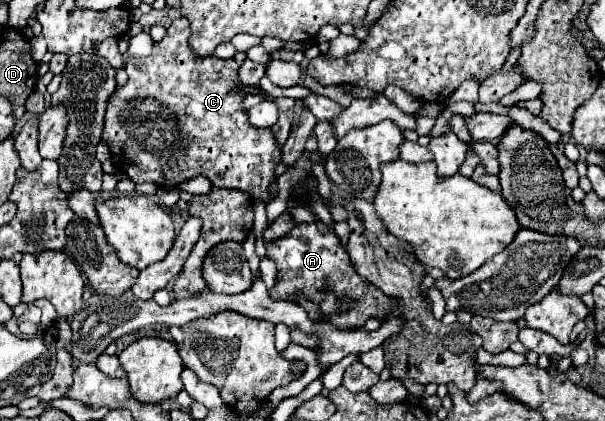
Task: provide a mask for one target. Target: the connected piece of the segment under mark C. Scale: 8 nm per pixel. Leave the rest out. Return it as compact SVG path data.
M176 18L170 28L168 28L168 34L154 44L154 50L150 56L146 58L140 58L140 56L130 56L128 62L126 62L126 74L128 74L128 82L124 86L116 86L114 94L110 94L110 102L106 106L106 114L104 114L104 130L102 130L102 142L108 144L110 148L110 154L112 154L112 162L114 166L128 174L128 178L134 182L134 184L140 184L140 182L152 182L160 188L174 188L174 186L180 186L182 182L194 178L194 176L208 176L212 180L212 184L216 188L230 188L230 190L240 190L240 192L246 192L250 194L252 198L256 200L264 200L264 202L270 202L272 196L268 194L268 186L274 178L274 168L276 164L280 162L282 158L282 152L280 148L276 146L276 140L274 140L274 134L270 128L256 128L248 122L248 114L242 106L244 102L244 96L246 92L242 92L242 82L238 78L238 64L234 60L222 60L222 58L208 58L206 62L194 62L194 58L190 58L190 46L188 46L188 36L190 36L190 26L186 22L186 18Z

